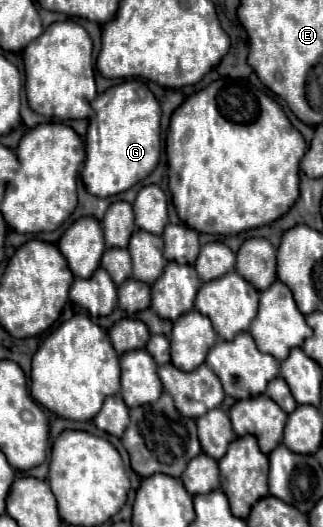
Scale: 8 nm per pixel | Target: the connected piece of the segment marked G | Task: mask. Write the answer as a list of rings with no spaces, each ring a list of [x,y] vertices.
[[[139,79],[109,87],[97,95],[91,107],[95,115],[89,120],[85,137],[86,158],[81,179],[91,195],[109,197],[131,189],[155,169],[161,153],[161,107]]]

